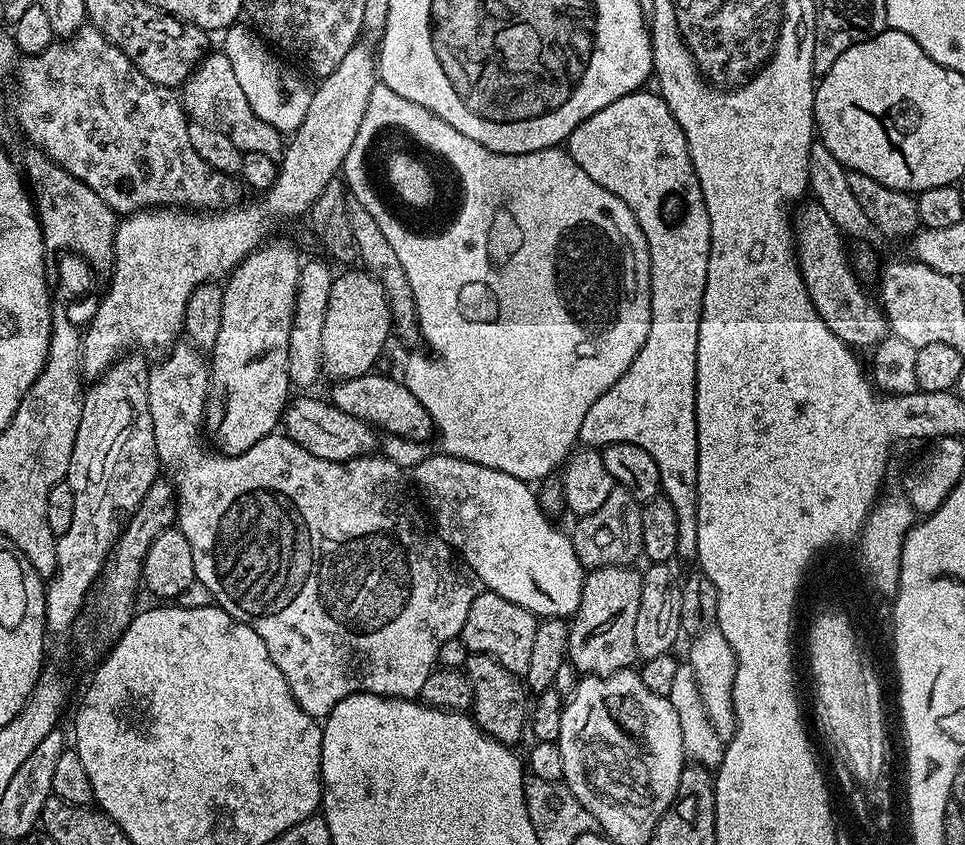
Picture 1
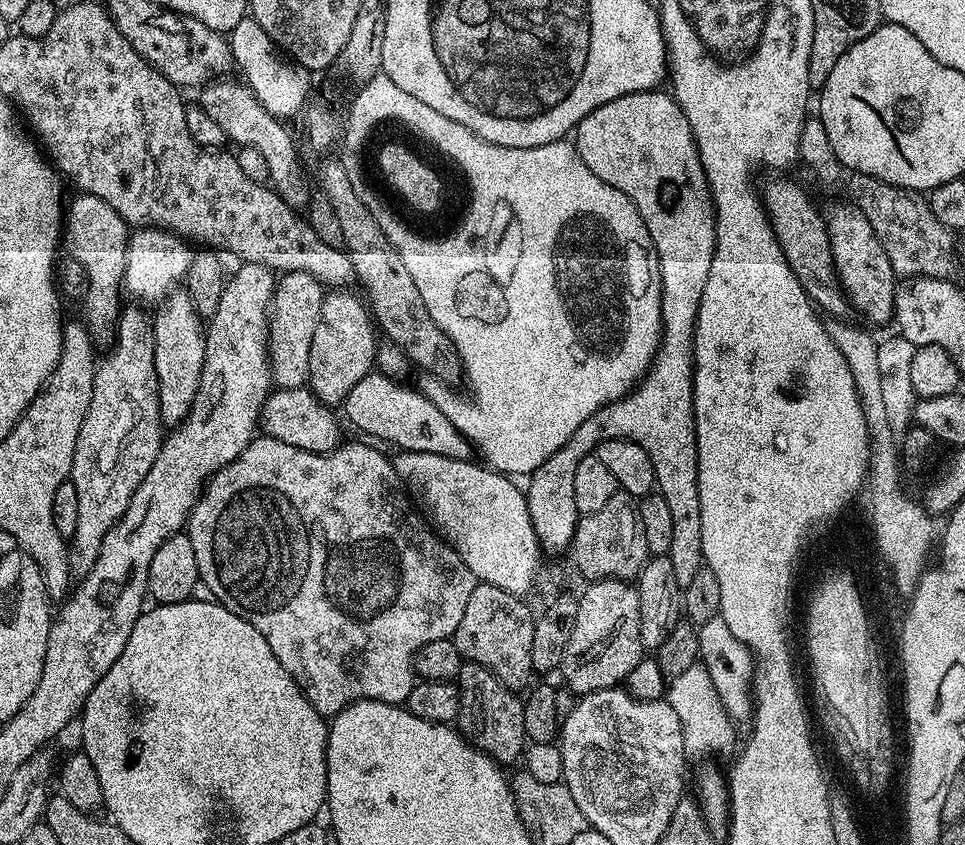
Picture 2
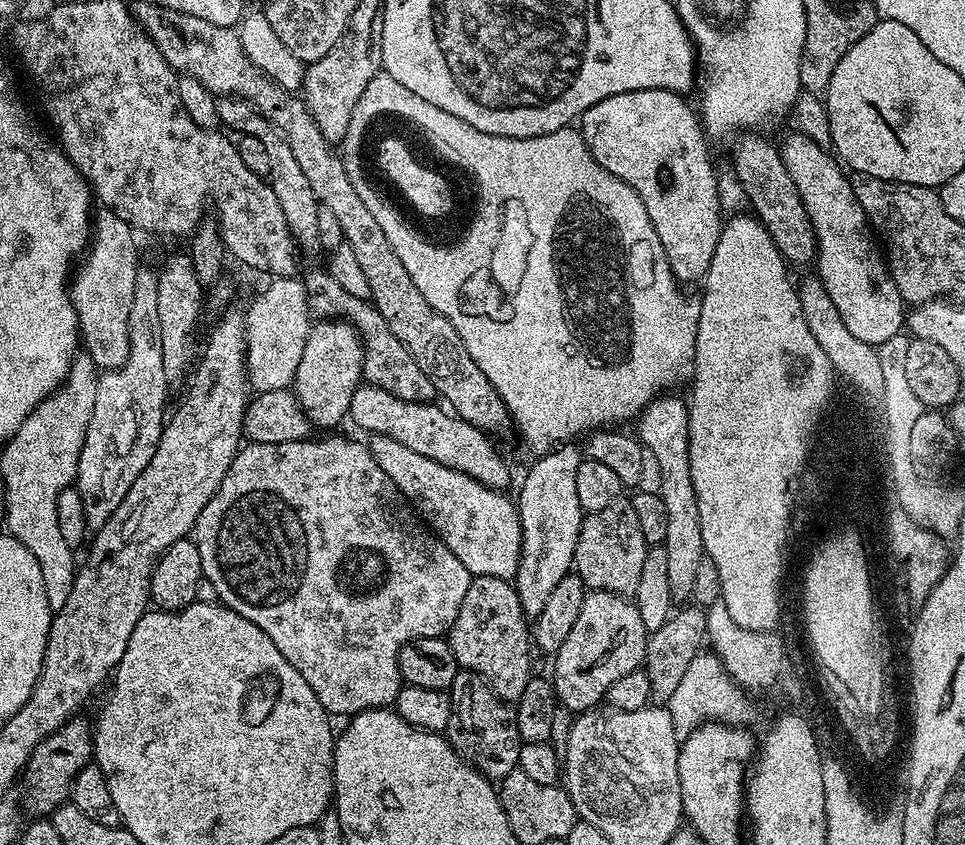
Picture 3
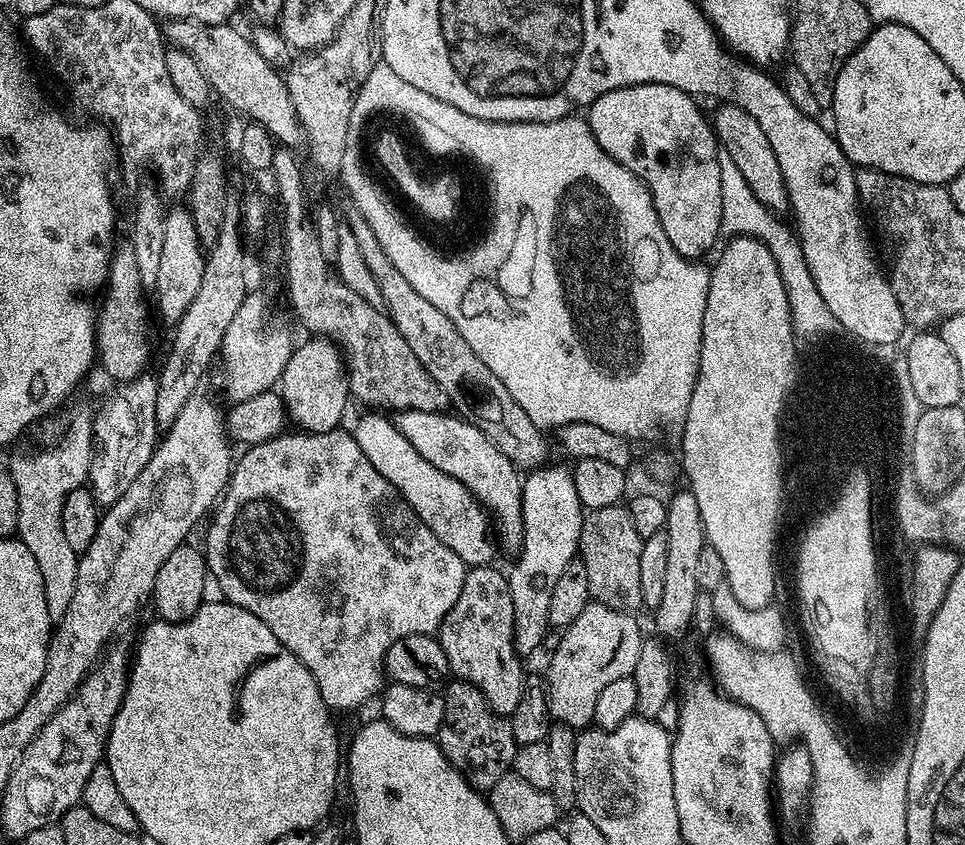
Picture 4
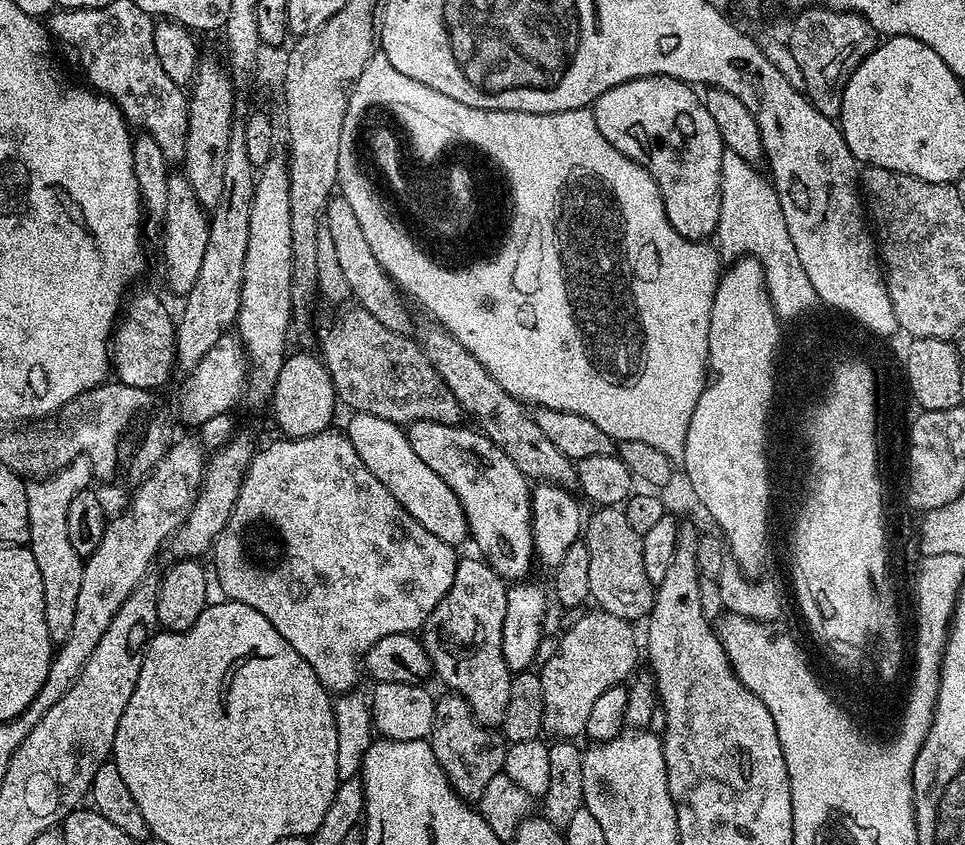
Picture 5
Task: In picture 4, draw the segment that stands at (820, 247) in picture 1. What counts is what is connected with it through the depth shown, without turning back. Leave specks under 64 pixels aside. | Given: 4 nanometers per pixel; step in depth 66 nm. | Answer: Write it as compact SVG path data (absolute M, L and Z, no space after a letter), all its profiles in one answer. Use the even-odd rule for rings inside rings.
M724 102L719 107L720 109L714 114L711 113L710 116L712 131L716 133L719 147L726 154L730 154L734 166L738 166L742 178L746 178L750 190L754 190L754 196L758 198L758 202L762 202L762 206L766 206L777 214L787 213L789 207L786 182L782 178L778 158L774 158L774 149L770 147L762 126L758 126L757 120L737 104Z

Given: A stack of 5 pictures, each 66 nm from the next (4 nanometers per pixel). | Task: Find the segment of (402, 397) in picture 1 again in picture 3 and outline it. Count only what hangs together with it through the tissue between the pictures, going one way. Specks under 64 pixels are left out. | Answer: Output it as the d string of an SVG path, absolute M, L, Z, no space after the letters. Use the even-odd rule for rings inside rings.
M364 382L356 389L354 398L350 398L348 416L367 434L394 438L394 442L402 442L402 446L414 450L414 454L434 458L434 462L442 462L442 466L450 466L462 474L470 474L470 478L482 482L488 488L504 490L512 480L507 462L488 441L491 440L489 433L461 420L439 403L406 402L402 398L394 398L394 394L378 386Z

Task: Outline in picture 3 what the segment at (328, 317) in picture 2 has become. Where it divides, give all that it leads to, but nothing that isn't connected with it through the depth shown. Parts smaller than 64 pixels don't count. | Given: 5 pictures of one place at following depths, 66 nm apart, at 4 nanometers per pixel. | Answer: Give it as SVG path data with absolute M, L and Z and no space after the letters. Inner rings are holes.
M324 318L319 322L313 323L312 329L308 331L308 337L306 338L306 346L302 350L302 358L298 361L298 374L294 378L294 382L291 386L291 391L296 394L296 401L302 406L302 410L308 416L308 421L312 423L317 429L328 428L324 430L332 430L335 424L340 424L343 420L346 420L348 411L350 410L350 398L354 398L356 389L360 387L362 383L362 377L364 375L364 343L361 342L359 334L357 334L355 328L348 323L347 320L338 320L335 318Z

